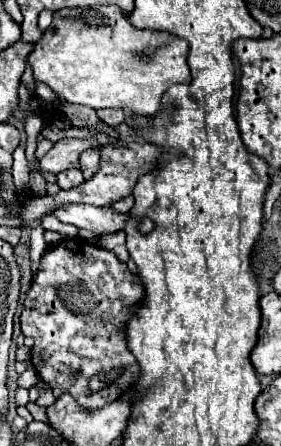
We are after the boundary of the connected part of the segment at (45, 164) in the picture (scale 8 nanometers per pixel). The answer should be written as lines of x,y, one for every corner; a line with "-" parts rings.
100,135
98,139
58,139
54,147
40,159
40,169
58,175
64,169
78,167
80,153
90,147
98,147
100,143
106,143
106,139
106,135

